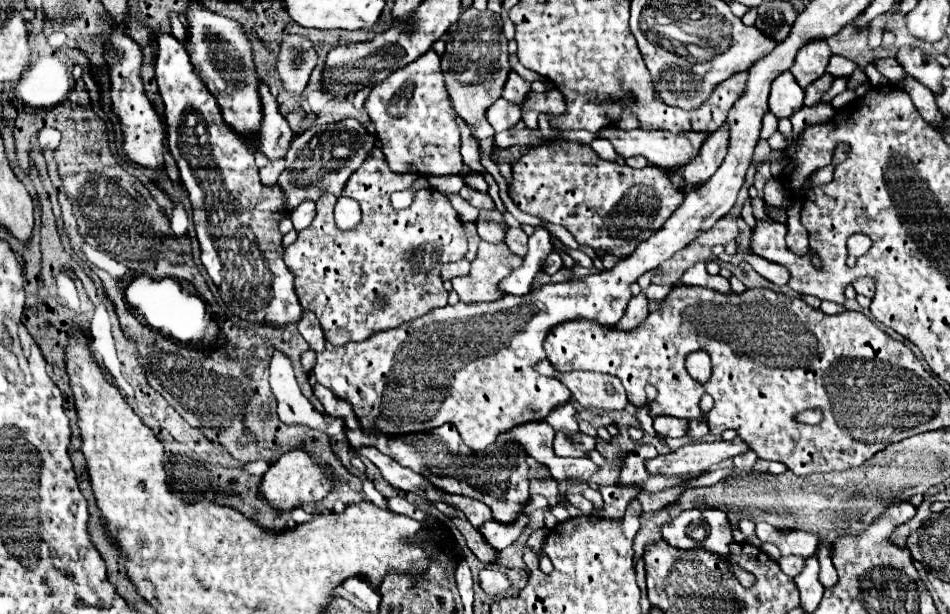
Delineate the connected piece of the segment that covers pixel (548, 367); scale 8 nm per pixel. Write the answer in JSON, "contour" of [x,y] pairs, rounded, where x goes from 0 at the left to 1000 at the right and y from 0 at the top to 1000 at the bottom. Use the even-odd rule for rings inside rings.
{"contour":[[[569,586],[563,593],[563,603],[572,612],[588,616],[595,629],[599,629],[603,648],[614,664],[628,664],[628,668],[656,668],[660,661],[660,642],[649,612],[631,609],[631,606],[588,606],[580,586]],[[637,625],[647,629],[647,642],[637,638]]]}

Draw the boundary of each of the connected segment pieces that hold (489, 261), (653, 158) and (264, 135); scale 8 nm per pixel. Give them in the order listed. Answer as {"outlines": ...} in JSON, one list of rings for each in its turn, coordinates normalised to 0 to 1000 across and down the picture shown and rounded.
{"outlines":[[[[506,391],[502,420],[496,430],[496,443],[492,450],[477,453],[475,463],[485,492],[521,492],[529,482],[529,476],[525,472],[525,459],[548,430],[551,420],[540,414],[532,394],[519,397]]],[[[637,208],[635,215],[631,215],[633,225],[641,225],[647,238],[647,248],[654,251],[656,257],[664,257],[664,254],[679,254],[685,267],[696,270],[696,274],[704,274],[704,277],[719,277],[738,244],[740,231],[746,225],[746,215],[717,215],[717,218],[706,218],[702,212],[694,212],[694,215],[673,215],[671,212],[647,212],[647,208]]],[[[273,130],[273,156],[277,169],[277,195],[273,205],[273,244],[283,261],[292,261],[302,251],[308,212],[304,208],[302,192],[294,182],[294,169],[285,156],[281,137],[275,130]]]]}

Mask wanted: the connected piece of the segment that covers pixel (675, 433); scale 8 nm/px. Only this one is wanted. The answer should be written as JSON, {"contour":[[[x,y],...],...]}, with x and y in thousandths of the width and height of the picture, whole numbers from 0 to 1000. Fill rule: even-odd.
{"contour":[[[692,678],[687,681],[687,697],[692,707],[700,713],[717,713],[723,704],[723,687],[715,681],[704,681],[704,678]]]}

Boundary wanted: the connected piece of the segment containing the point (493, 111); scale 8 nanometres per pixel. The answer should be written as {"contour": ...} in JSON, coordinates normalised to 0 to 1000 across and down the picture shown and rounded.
{"contour":[[[525,160],[523,166],[517,169],[517,176],[513,176],[513,195],[521,215],[532,215],[548,195],[548,179],[544,176],[542,166]]]}

